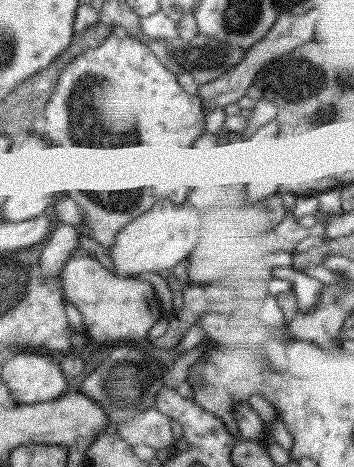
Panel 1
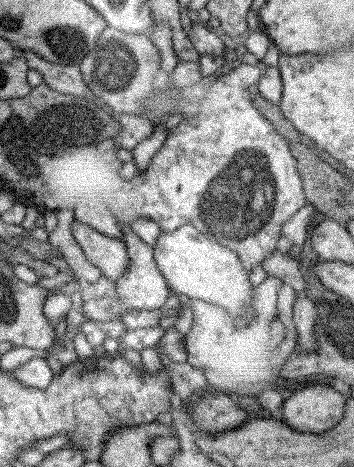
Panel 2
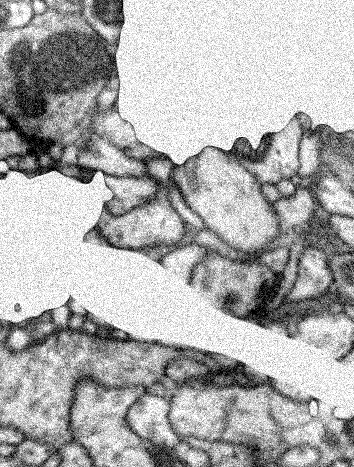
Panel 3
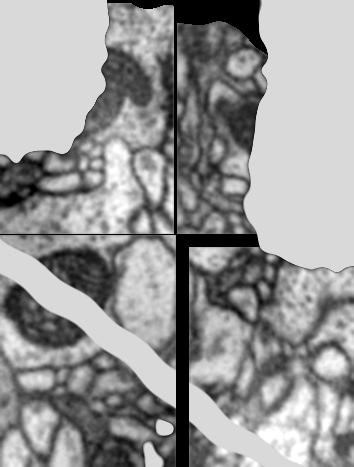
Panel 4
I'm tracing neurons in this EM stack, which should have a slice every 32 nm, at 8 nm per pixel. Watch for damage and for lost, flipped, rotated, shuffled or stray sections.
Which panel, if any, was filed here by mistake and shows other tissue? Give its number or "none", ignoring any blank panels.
none

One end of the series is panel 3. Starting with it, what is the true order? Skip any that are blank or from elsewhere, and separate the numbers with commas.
3, 4, 2, 1

